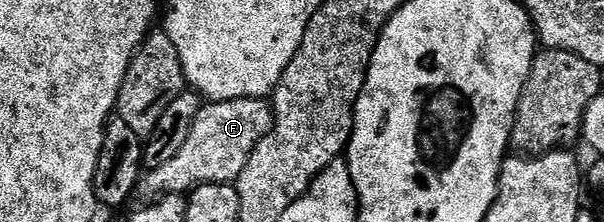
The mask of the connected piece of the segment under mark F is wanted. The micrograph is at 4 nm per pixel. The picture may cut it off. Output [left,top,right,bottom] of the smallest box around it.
[138,96,274,198]

